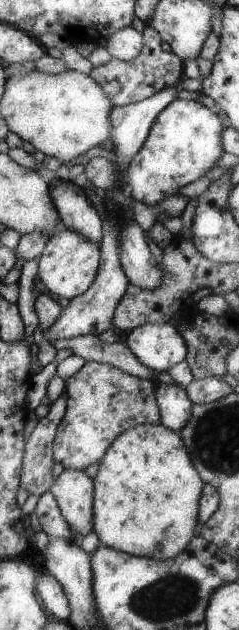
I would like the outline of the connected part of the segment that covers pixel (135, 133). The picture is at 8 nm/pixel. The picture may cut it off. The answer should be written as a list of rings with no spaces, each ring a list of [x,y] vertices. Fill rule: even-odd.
[[[180,83],[168,87],[149,99],[133,105],[115,105],[111,112],[111,123],[114,125],[112,141],[117,154],[116,164],[127,172],[133,158],[144,146],[152,125],[159,114],[173,101],[181,90]]]

